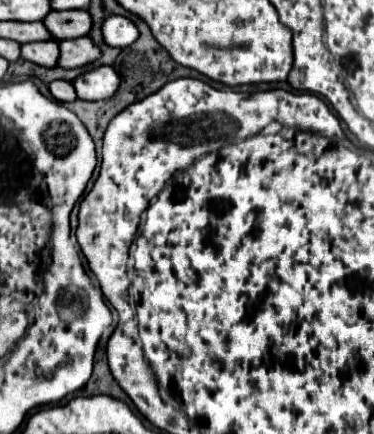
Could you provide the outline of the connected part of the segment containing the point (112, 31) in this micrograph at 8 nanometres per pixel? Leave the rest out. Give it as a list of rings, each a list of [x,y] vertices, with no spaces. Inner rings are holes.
[[[108,16],[102,24],[102,34],[108,46],[126,48],[138,38],[138,28],[126,16]]]

